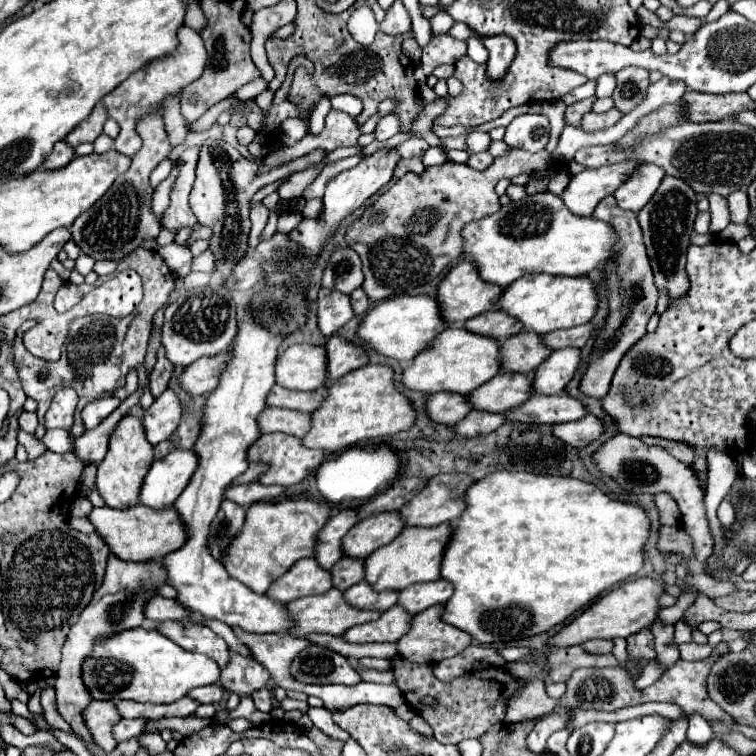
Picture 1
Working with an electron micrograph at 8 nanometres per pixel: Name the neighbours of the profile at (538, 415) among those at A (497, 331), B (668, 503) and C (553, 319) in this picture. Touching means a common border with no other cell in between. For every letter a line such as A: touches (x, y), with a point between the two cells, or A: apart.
A: apart
B: apart
C: apart

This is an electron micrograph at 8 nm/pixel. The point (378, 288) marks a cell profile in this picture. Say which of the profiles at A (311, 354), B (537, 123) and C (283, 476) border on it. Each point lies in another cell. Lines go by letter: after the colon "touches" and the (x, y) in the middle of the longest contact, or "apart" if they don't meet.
A: apart
B: touches (527, 150)
C: apart

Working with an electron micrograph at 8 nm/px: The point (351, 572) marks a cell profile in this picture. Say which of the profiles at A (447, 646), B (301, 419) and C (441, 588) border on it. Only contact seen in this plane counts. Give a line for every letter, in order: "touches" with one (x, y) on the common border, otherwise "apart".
A: apart
B: apart
C: apart

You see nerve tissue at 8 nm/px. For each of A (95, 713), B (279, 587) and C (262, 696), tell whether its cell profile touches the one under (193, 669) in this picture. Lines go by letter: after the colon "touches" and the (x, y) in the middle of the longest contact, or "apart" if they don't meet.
A: touches (105, 699)
B: apart
C: apart

